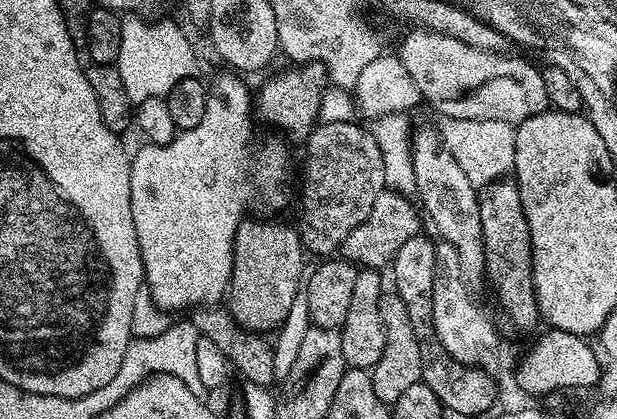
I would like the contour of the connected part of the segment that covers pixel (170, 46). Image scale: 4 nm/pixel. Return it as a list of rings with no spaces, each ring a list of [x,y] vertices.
[[[125,16],[121,20],[123,40],[119,44],[119,56],[115,63],[119,76],[123,76],[123,88],[133,104],[138,104],[148,97],[161,97],[171,92],[175,84],[184,78],[192,78],[197,71],[197,54],[189,43],[189,38],[173,22],[144,22],[141,16]]]

